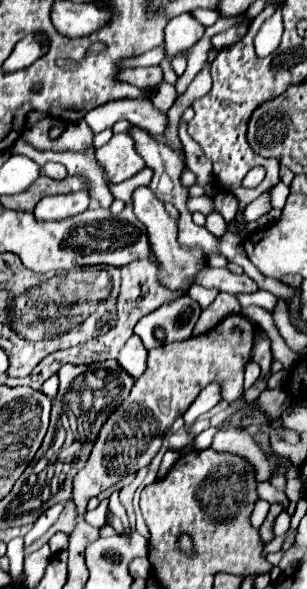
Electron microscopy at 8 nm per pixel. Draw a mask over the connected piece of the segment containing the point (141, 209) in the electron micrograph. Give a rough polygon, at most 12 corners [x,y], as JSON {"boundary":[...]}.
{"boundary":[[146,188],[134,214],[148,228],[158,280],[188,294],[204,268],[200,246],[178,244],[176,220]]}

